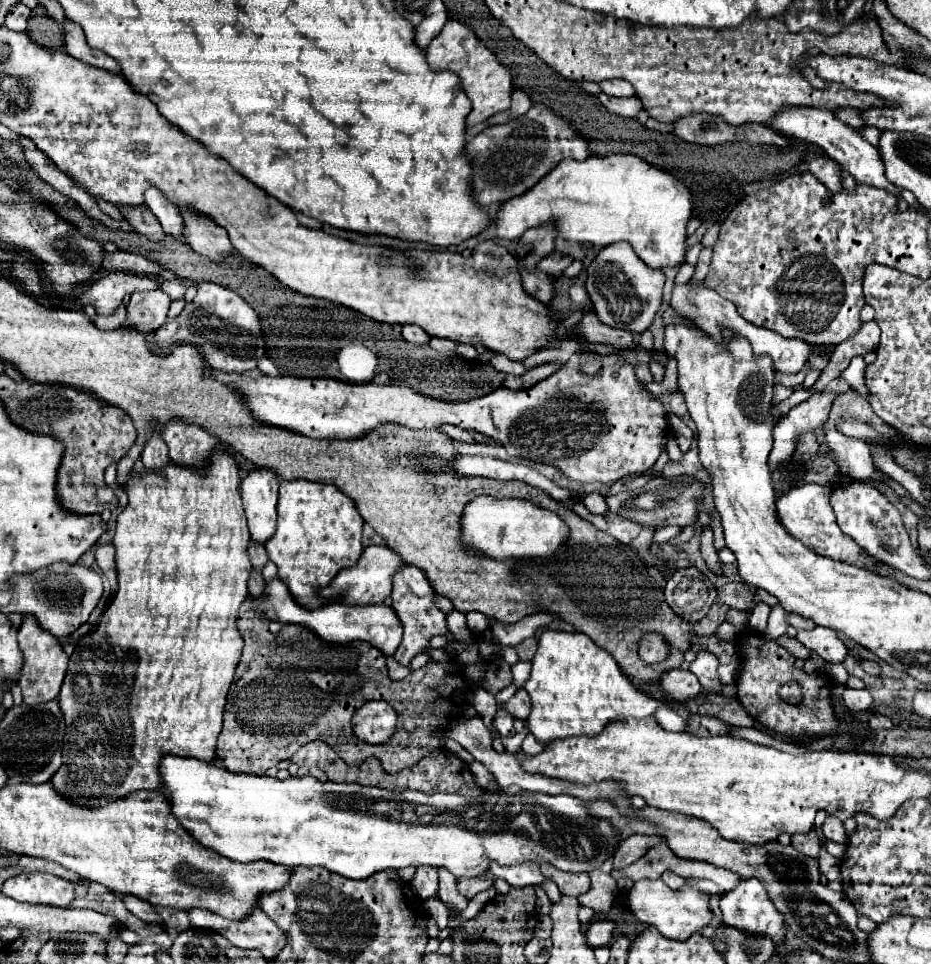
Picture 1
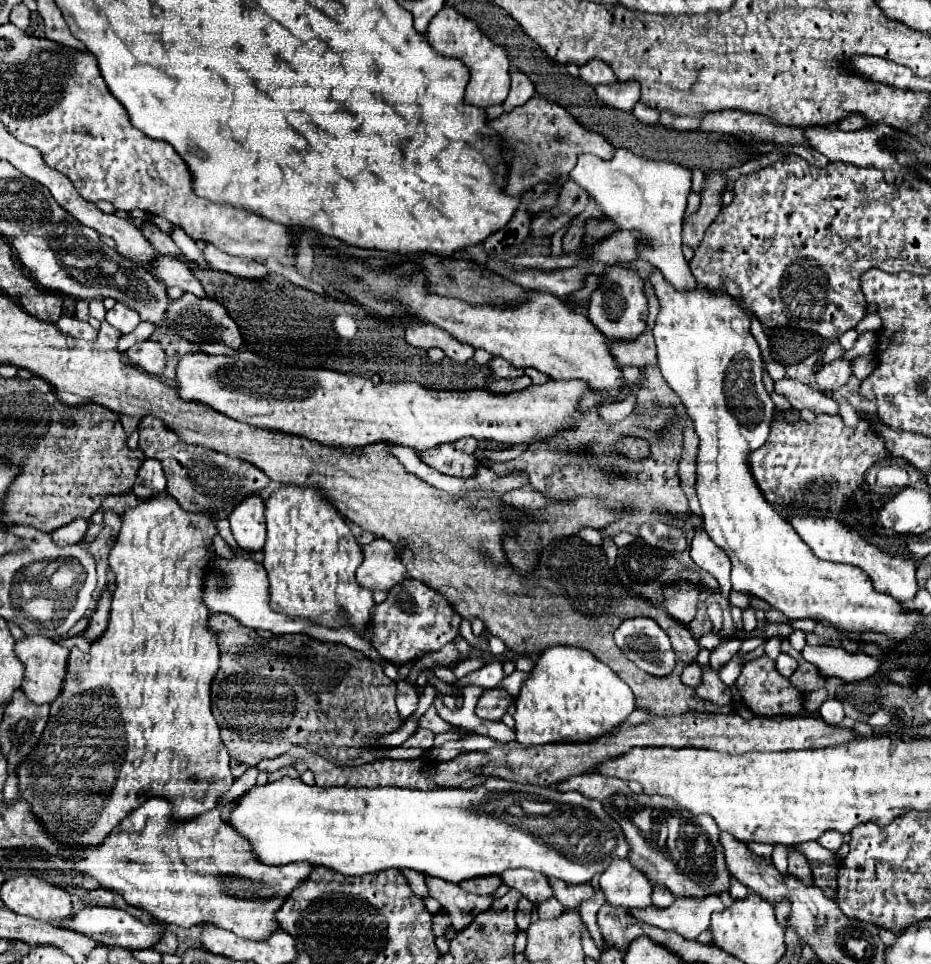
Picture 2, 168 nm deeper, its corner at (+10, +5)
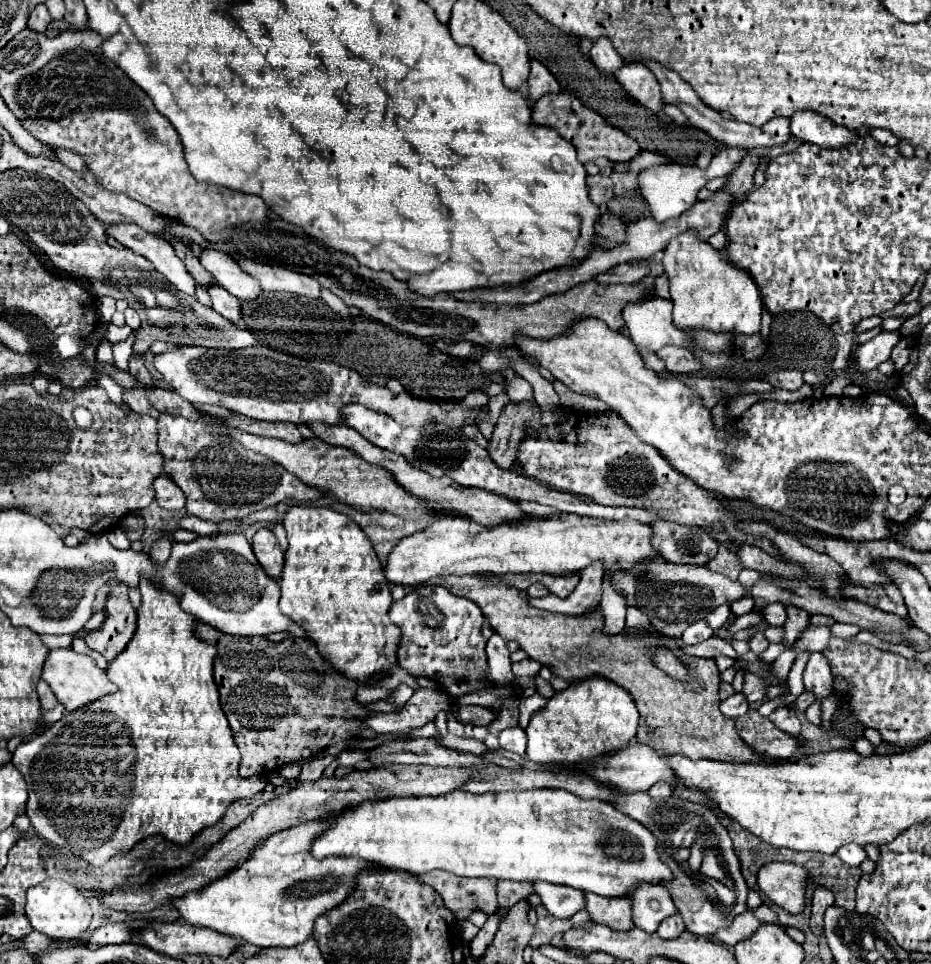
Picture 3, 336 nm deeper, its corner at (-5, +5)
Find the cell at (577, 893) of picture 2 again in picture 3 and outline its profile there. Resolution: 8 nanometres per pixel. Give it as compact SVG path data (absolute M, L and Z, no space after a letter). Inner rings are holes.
M586 894L586 902L588 902L586 910L592 916L592 922L622 932L634 928L632 902L620 902L620 898L612 902L612 898L600 898L596 894Z

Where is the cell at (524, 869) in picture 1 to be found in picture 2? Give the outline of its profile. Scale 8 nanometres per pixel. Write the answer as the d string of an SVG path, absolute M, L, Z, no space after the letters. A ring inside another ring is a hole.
M505 870L501 878L503 878L503 884L519 890L525 898L529 898L535 904L553 896L547 876L537 874L533 870Z

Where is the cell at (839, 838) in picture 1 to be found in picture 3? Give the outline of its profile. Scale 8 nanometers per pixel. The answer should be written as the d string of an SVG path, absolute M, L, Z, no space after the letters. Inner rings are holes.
M856 844L842 846L836 854L838 854L838 858L840 858L842 862L846 862L848 866L860 866L860 864L868 858L866 852L864 852L864 848L862 848L862 846L856 846Z

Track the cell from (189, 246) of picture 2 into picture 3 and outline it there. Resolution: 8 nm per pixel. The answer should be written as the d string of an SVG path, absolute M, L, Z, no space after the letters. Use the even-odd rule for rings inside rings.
M202 250L200 262L232 296L240 300L256 300L262 294L260 282L246 274L230 254L218 250Z

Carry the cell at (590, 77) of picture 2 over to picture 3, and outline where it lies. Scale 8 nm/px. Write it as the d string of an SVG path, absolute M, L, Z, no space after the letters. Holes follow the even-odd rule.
M600 36L598 40L592 42L590 58L602 72L616 72L624 64L622 56L614 50L612 42L608 38L604 38L604 36Z

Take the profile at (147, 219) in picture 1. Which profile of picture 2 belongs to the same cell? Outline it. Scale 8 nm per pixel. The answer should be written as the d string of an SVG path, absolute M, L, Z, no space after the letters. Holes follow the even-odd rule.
M145 222L145 224L141 226L141 232L143 232L143 236L153 244L153 248L155 248L159 254L173 256L173 258L179 258L179 256L181 256L181 252L177 250L175 242L173 242L163 230L159 230L155 224Z

